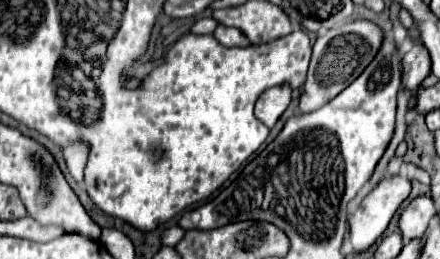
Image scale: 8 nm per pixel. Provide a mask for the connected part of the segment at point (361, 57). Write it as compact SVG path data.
M350 21L318 37L312 51L304 93L300 95L300 111L310 113L332 101L344 87L348 87L348 83L352 83L364 71L370 59L374 59L380 41L382 41L382 29L370 21Z

